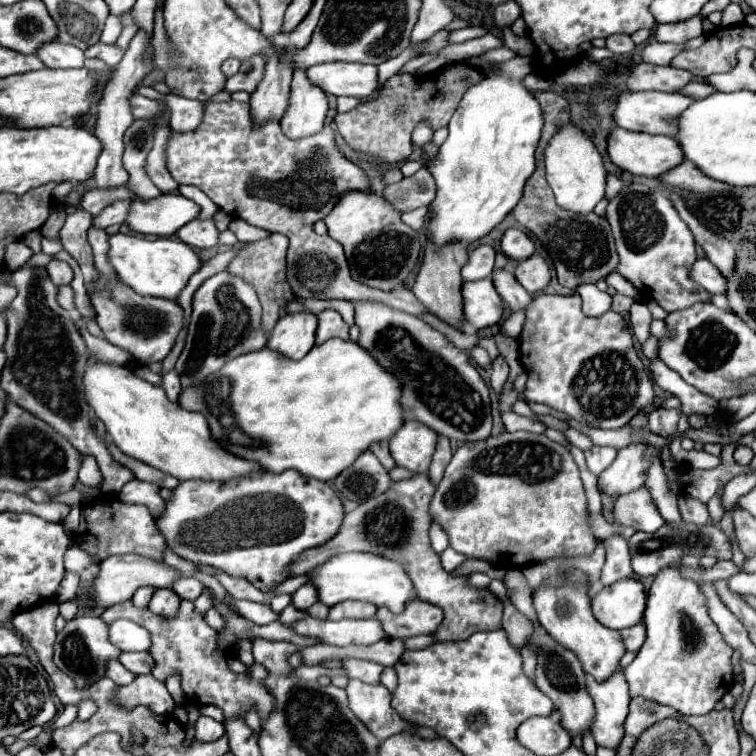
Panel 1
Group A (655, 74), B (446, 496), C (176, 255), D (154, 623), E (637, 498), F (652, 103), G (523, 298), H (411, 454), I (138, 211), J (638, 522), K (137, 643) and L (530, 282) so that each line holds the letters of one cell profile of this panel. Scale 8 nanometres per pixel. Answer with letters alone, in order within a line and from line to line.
A
B
C
D
E J
F
G
H
I
K
L

